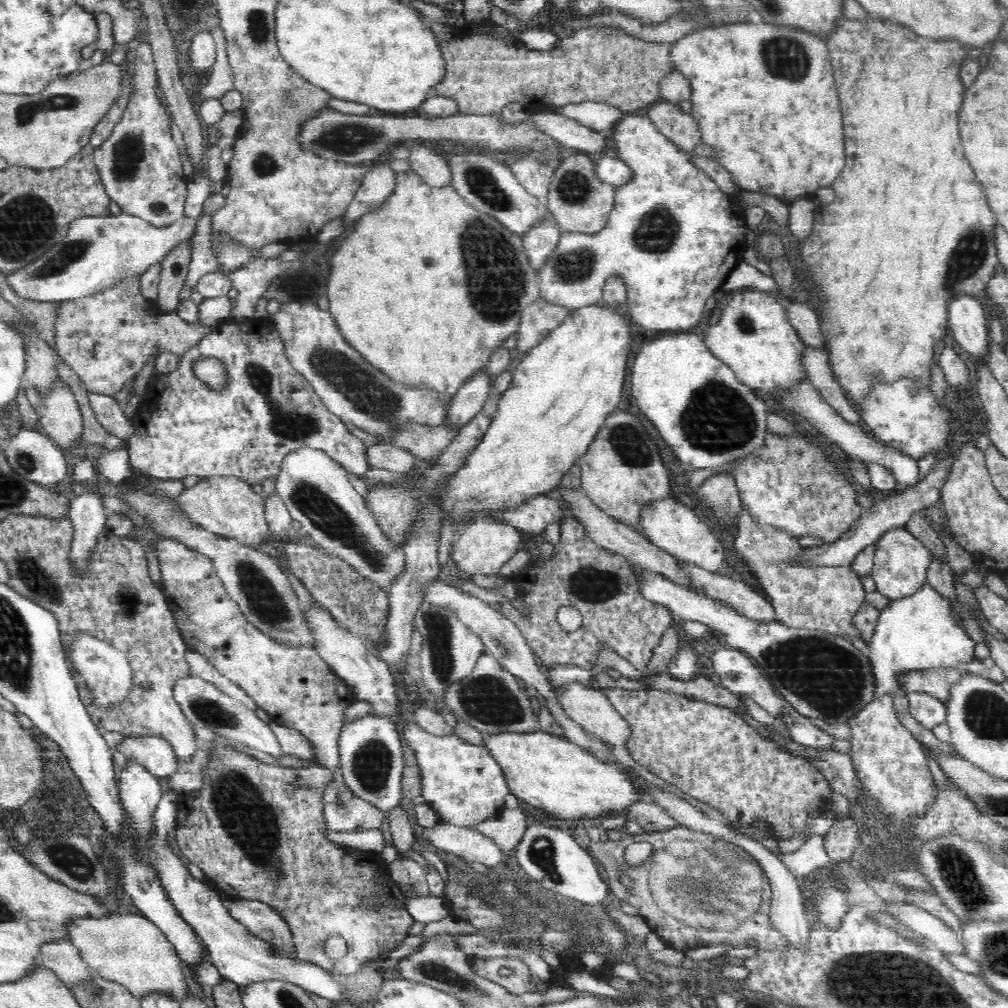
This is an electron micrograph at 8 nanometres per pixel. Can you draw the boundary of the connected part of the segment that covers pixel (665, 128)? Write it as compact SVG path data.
M660 103L651 107L647 117L656 127L656 133L680 151L694 154L694 147L700 144L700 133L690 115L677 110L672 103Z

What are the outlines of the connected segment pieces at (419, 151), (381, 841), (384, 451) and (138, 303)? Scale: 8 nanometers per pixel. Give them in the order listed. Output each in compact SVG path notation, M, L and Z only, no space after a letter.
M413 146L410 150L409 163L411 170L428 186L434 188L450 188L453 186L451 167L447 165L445 156L424 146Z
M378 828L374 830L357 830L354 832L334 832L331 829L324 830L330 842L350 846L360 852L378 852L381 854L386 846L384 835Z
M374 445L365 449L365 456L369 468L374 470L388 470L388 472L406 472L410 470L418 459L400 448L392 446Z
M143 273L128 274L127 277L120 278L116 284L96 294L62 302L55 308L57 312L53 322L53 334L56 350L87 386L87 390L96 394L114 397L126 383L136 378L136 374L145 366L154 349L181 355L210 334L208 326L190 327L179 318L176 312L167 312L166 315L160 317L155 304L148 302L142 296L140 277Z

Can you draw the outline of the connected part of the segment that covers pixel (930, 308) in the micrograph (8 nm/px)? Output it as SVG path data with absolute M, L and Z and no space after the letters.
M867 15L864 16L864 18L844 20L839 31L827 40L827 47L829 55L831 56L833 74L835 75L835 88L839 94L839 110L842 115L844 127L843 131L845 136L845 153L848 154L848 162L846 162L846 168L844 168L842 174L840 174L837 180L831 184L831 187L835 192L834 202L827 204L825 207L821 207L821 209L824 210L824 214L820 214L820 218L822 218L822 222L824 222L826 226L822 226L822 228L820 228L820 234L832 234L832 236L822 238L822 236L816 236L816 233L814 232L814 236L811 236L806 242L801 243L801 257L805 264L809 266L809 270L811 270L811 274L813 274L813 280L815 280L815 284L817 284L817 290L819 290L820 304L822 304L822 312L824 312L824 314L822 314L822 319L824 319L824 322L822 322L822 329L824 330L824 335L828 341L826 350L829 353L829 363L831 371L833 372L833 377L843 388L845 394L847 393L847 396L850 396L852 400L858 400L858 396L862 396L862 394L866 394L866 392L868 392L870 381L872 381L879 373L884 375L886 382L892 382L898 378L904 377L905 375L916 375L916 379L918 379L918 381L930 382L931 371L929 369L931 368L933 361L932 356L934 346L937 341L943 339L946 332L948 302L951 302L952 298L956 297L956 294L978 294L978 292L982 292L986 286L987 280L992 278L994 274L1001 270L997 251L996 232L996 227L1000 226L1000 224L995 212L988 204L984 189L982 188L974 169L970 168L970 163L966 160L966 158L964 158L964 150L962 150L963 146L962 142L960 142L960 131L958 130L958 110L962 108L962 104L964 104L964 94L966 94L966 86L962 84L962 80L960 79L960 68L962 68L962 64L970 58L970 56L968 56L968 50L974 48L974 46L967 42L960 42L955 38L926 38L924 36L920 36L920 34L916 34L913 32L912 28L901 24L901 22L888 21L884 18Z

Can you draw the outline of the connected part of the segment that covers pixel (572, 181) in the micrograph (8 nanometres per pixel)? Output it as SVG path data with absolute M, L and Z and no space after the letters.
M578 152L565 158L560 168L554 171L549 195L545 200L553 220L562 232L581 232L590 236L608 224L609 214L615 207L618 187L598 178L597 162L592 156Z

